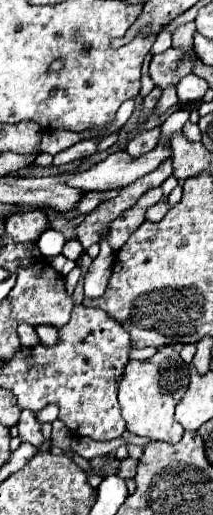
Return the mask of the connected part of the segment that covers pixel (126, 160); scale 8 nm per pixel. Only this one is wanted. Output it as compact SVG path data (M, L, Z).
M161 143L157 145L153 151L141 155L141 157L131 157L127 151L119 151L119 153L113 153L109 155L103 163L95 165L93 169L85 171L85 173L77 173L77 175L67 175L67 173L57 173L55 177L57 179L63 179L63 183L71 185L71 187L77 187L77 189L83 189L83 191L107 191L107 189L119 189L119 187L127 187L129 183L137 181L139 177L155 171L163 161L171 159L171 147L167 143Z

